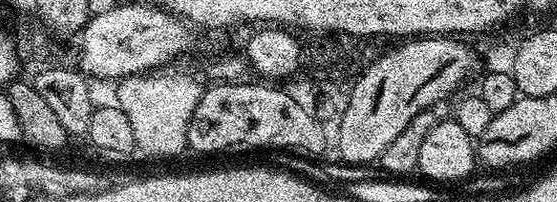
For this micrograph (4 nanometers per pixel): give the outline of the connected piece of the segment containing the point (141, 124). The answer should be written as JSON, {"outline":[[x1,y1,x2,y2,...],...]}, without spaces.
{"outline":[[154,70,149,74,128,76,116,84,116,103,132,122,135,145,146,152,154,148,158,156,174,156,177,152,187,151,188,126,196,110,196,102,200,102,204,91,204,84,196,77,186,72,166,71,170,70]]}

